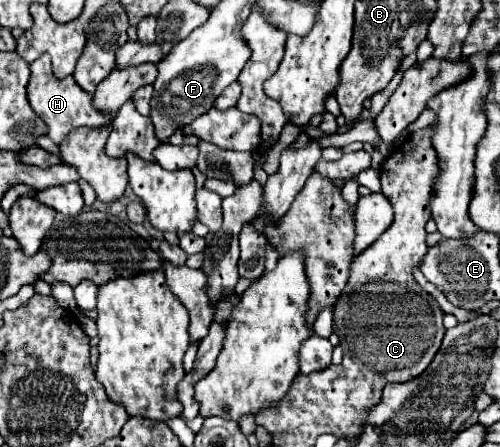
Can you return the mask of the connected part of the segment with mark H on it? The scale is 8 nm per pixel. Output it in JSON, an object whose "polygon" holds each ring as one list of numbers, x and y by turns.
{"polygon":[[41,55,33,65,31,65,31,79,27,85,27,97,31,107,35,109,37,117,47,125,47,135,59,145,63,137,77,127,103,127,111,123,111,117,101,113,99,109,93,107,93,95,83,91,73,77,57,79,51,73,51,61,47,55]]}

